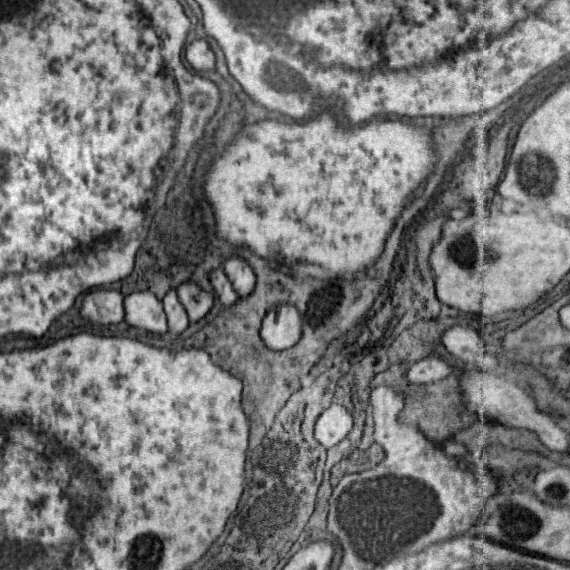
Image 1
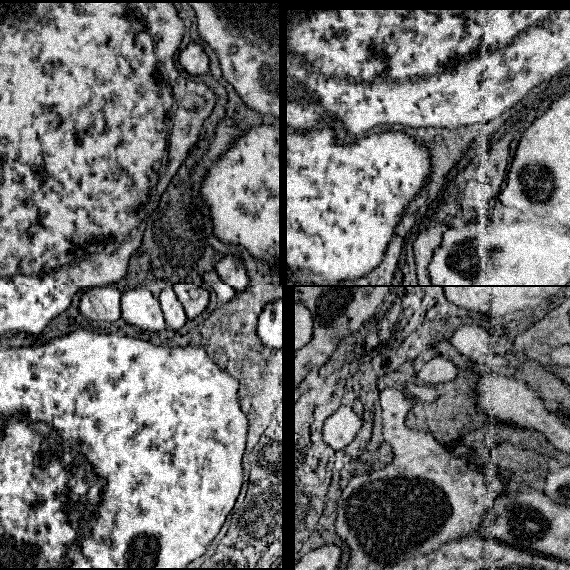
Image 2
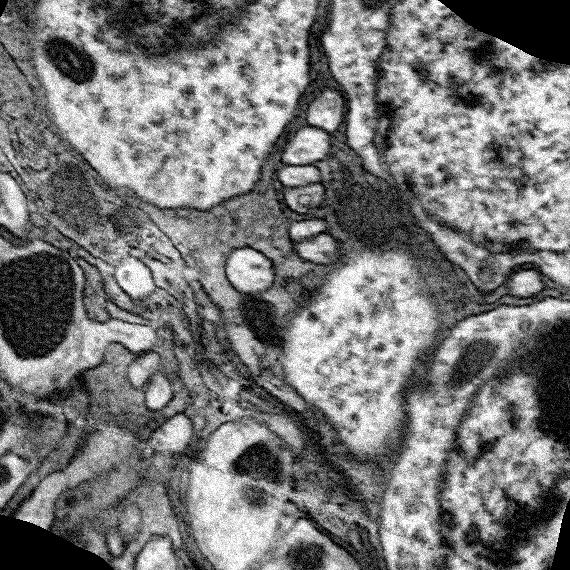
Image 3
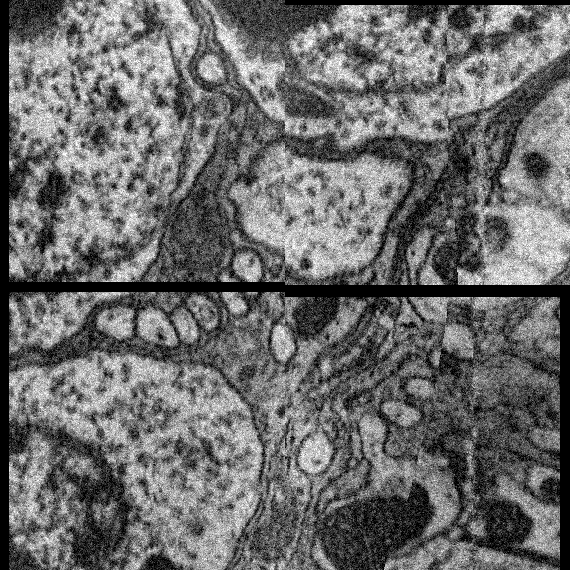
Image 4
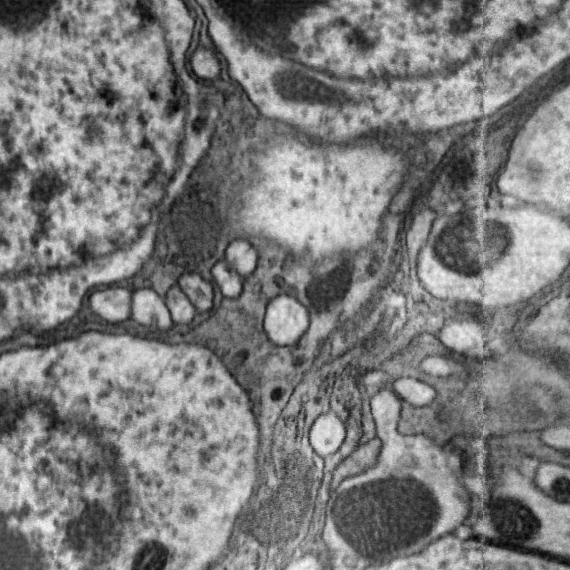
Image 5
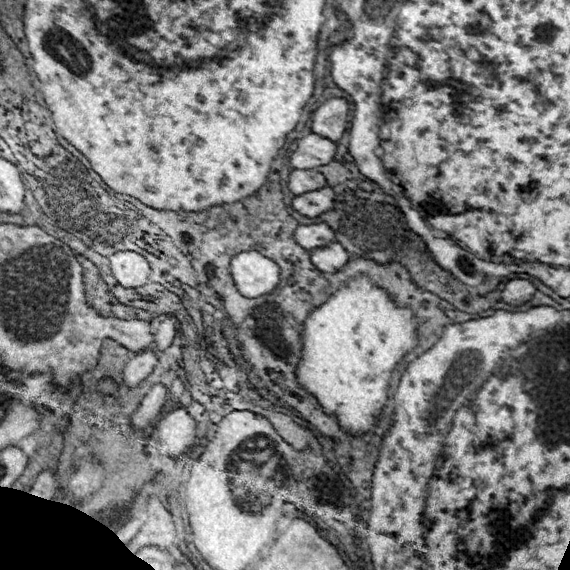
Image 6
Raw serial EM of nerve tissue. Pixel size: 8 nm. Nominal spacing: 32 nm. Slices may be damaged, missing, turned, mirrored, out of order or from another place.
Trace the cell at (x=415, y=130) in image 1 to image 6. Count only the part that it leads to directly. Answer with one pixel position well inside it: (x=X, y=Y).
(x=352, y=344)

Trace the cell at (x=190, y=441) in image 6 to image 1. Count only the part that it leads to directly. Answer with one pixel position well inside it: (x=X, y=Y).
(x=464, y=343)

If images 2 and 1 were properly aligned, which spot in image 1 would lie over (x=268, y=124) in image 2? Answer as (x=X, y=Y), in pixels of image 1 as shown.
(x=275, y=121)

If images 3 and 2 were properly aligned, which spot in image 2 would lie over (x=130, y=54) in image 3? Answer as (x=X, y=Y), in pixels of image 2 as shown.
(x=116, y=507)

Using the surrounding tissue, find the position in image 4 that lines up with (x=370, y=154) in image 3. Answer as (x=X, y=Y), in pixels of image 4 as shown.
(x=140, y=256)

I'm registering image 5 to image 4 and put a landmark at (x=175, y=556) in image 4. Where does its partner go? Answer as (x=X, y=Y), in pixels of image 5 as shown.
(x=168, y=539)

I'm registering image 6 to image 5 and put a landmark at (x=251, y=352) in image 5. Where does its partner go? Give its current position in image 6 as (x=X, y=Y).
(x=235, y=229)

